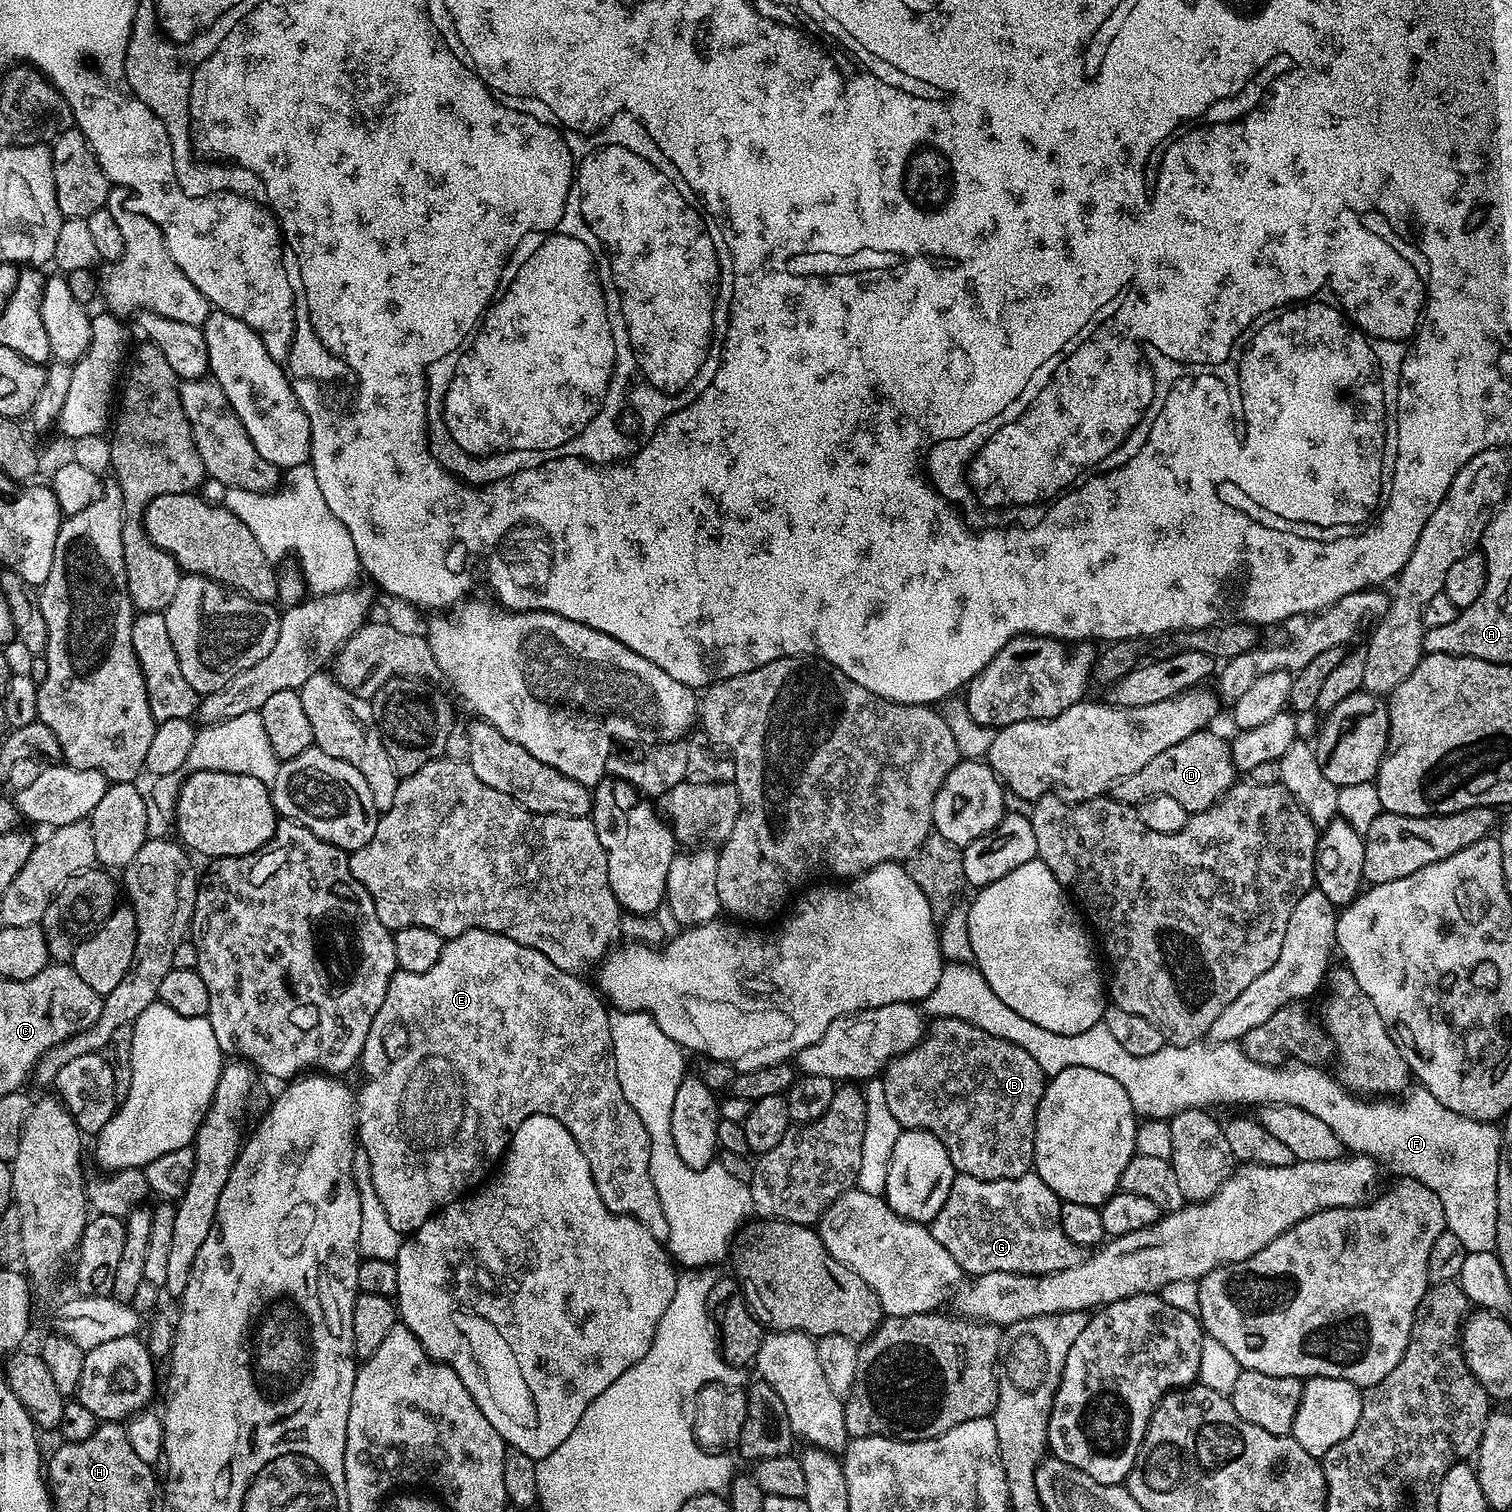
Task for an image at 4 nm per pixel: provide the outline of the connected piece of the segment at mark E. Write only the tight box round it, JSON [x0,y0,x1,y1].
[355,928,667,1241]

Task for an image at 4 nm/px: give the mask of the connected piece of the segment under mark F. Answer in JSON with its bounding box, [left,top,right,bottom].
[922,963,1501,1252]

